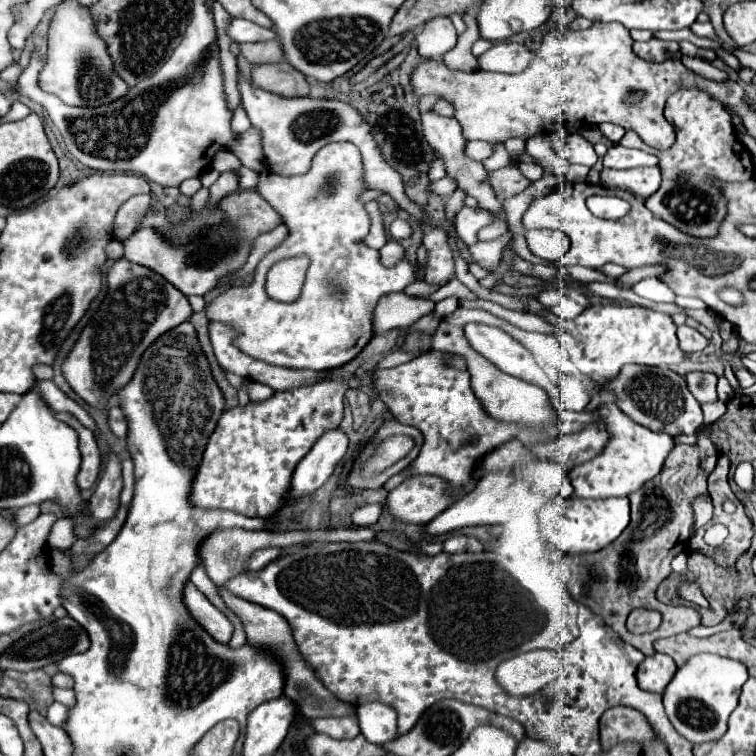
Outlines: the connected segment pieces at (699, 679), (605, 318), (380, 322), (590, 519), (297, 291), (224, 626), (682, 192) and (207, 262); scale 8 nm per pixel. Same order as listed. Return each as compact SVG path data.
M699 653L691 657L675 673L671 685L663 693L665 713L669 715L673 727L691 743L695 741L715 741L727 731L727 721L737 707L743 683L749 679L747 667L735 659Z
M595 305L585 309L581 315L577 315L575 319L567 321L563 331L557 333L559 341L565 343L567 351L569 351L569 359L575 367L579 367L581 373L585 373L595 387L605 387L607 383L611 383L621 367L635 363L635 365L647 365L647 367L671 367L677 365L681 361L687 359L687 353L679 349L679 341L677 341L677 325L673 323L673 319L665 313L657 313L657 311L649 311L643 307L621 307L621 305Z
M387 293L379 299L373 313L373 335L381 335L389 329L409 329L417 319L429 315L435 309L433 301L407 297L405 293Z
M555 497L549 501L541 513L541 533L551 545L551 549L559 549L563 553L587 553L587 551L599 551L615 537L621 535L621 531L629 525L629 499L627 497L609 497L609 499L563 499Z
M297 255L277 261L267 273L265 291L271 299L291 303L301 295L305 273L309 269L309 257Z
M191 581L187 583L187 589L185 589L185 601L187 601L187 607L191 609L191 615L207 629L211 631L211 635L221 641L221 643L229 643L231 637L233 637L233 623L229 621L229 617L217 609Z
M689 89L679 91L669 97L667 107L667 121L675 127L677 139L671 149L657 151L647 147L635 131L627 131L619 141L623 147L643 149L647 153L657 155L659 169L663 171L661 187L645 201L647 209L661 217L663 221L671 223L679 231L693 235L693 237L715 237L719 225L727 215L727 201L721 197L715 179L719 181L747 181L755 177L755 163L751 161L751 153L745 149L741 153L741 143L737 143L735 129L731 123L731 115L719 105L711 95Z
M255 189L237 191L231 197L225 197L221 201L221 209L229 215L229 223L211 229L205 237L185 247L173 247L155 229L137 229L131 237L123 241L125 259L159 273L171 285L183 289L183 295L187 297L205 295L221 281L221 277L235 273L245 265L253 241L261 233L267 233L283 223L283 219L279 219L279 215L275 213L275 209L271 209L271 205L267 205L267 201L263 201L263 197L259 197Z

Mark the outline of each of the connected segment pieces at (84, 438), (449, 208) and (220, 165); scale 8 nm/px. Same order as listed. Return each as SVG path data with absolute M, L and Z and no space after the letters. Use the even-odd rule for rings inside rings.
M57 413L55 415L59 421L65 421L69 427L73 427L79 435L79 451L81 451L81 467L79 467L79 473L77 473L77 487L79 489L89 489L97 475L99 475L99 465L101 465L101 455L99 455L99 449L97 449L97 443L95 443L95 437L93 433L83 427L79 423L77 417L73 417L71 413Z
M455 191L451 197L449 197L449 201L445 203L445 213L447 213L447 221L453 221L453 215L455 215L455 209L461 209L463 207L463 197L465 197L465 193L459 193L459 191Z
M225 149L225 151L219 151L219 153L213 157L211 167L217 169L219 173L223 173L223 171L235 171L235 169L241 167L241 161L239 161L231 151Z

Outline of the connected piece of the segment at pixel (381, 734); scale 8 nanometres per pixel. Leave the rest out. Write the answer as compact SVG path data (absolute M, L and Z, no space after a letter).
M367 703L357 707L361 733L367 741L383 745L397 737L397 711L385 703Z

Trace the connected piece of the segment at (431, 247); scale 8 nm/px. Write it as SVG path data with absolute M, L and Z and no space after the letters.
M445 229L427 231L423 245L427 250L427 267L423 281L441 287L455 277L455 259L447 242Z

